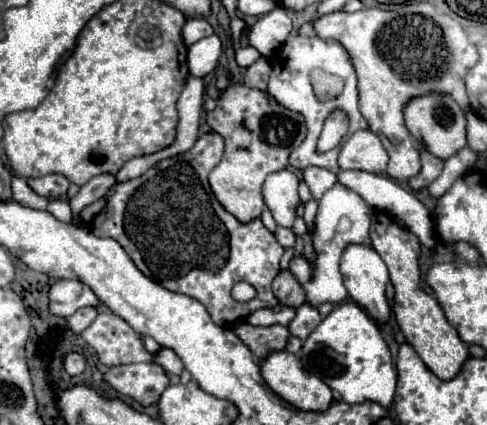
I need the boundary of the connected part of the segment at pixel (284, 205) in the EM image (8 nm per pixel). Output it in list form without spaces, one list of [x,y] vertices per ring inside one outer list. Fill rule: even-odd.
[[[288,169],[272,173],[264,183],[262,193],[264,193],[266,207],[272,211],[274,219],[280,227],[292,227],[292,223],[294,223],[296,207],[300,203],[298,183],[300,183],[300,179]]]

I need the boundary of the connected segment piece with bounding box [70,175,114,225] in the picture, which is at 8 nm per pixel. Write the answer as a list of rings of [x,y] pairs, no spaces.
[[[98,175],[90,179],[86,185],[80,187],[80,191],[70,199],[72,207],[72,223],[80,225],[80,211],[88,205],[92,205],[96,199],[100,199],[110,187],[114,185],[114,175]]]

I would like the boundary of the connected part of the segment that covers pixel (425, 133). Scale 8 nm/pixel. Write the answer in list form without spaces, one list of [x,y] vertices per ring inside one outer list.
[[[428,93],[428,95],[412,97],[404,107],[404,121],[410,135],[416,141],[422,141],[422,145],[440,159],[448,159],[466,145],[466,117],[450,95]]]

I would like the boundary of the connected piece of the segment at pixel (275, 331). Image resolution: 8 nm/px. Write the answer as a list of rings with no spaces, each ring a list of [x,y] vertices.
[[[240,321],[238,325],[234,325],[234,333],[260,359],[266,357],[270,351],[282,351],[286,347],[288,337],[290,337],[290,333],[288,333],[288,329],[284,325],[254,327],[254,325],[246,323],[246,321]]]

